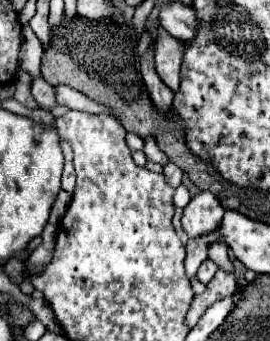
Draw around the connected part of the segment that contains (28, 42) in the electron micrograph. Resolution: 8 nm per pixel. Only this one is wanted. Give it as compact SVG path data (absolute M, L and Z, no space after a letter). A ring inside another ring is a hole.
M23 25L23 43L21 43L21 53L19 53L19 67L33 79L41 77L41 41L33 33L29 25Z

